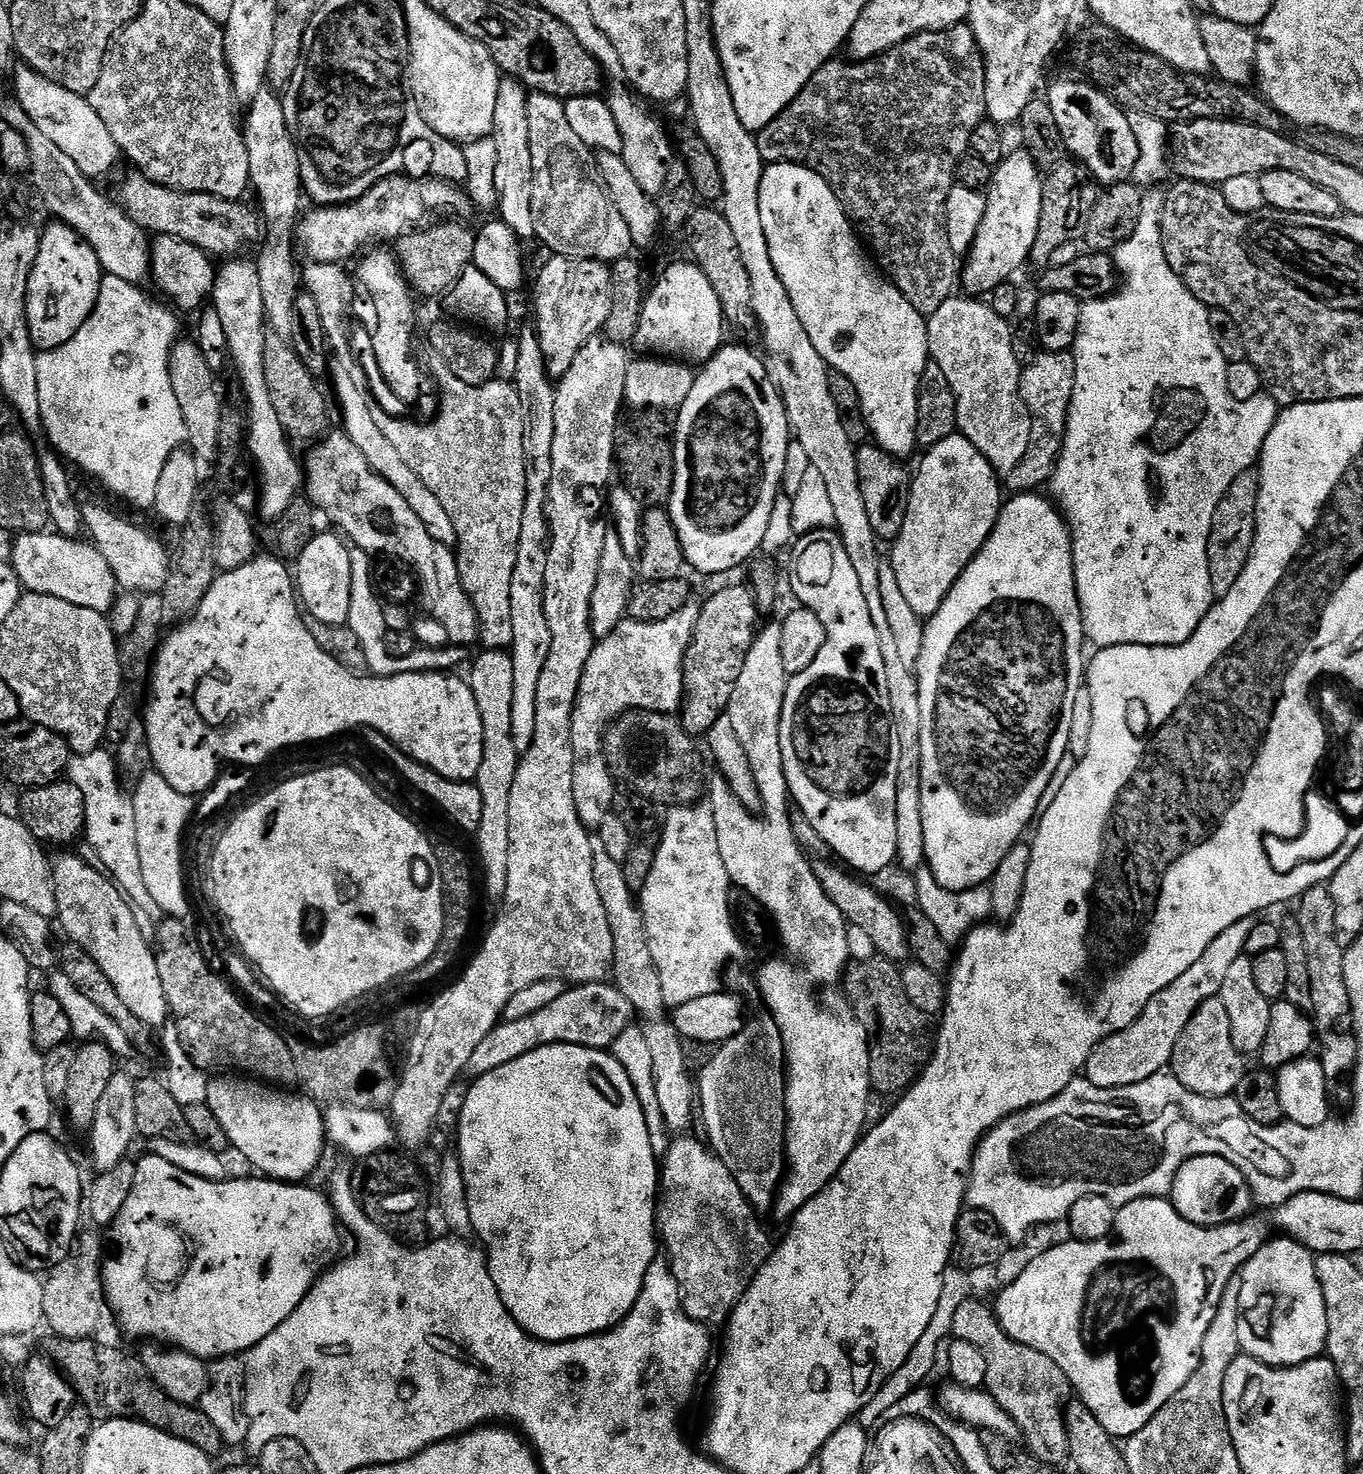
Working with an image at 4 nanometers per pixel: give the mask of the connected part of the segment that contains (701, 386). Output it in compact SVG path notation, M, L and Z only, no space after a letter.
M730 344L721 347L720 351L715 352L712 355L712 359L707 361L696 372L694 387L691 388L690 394L686 394L686 402L680 405L678 409L680 417L677 418L676 424L674 420L674 443L676 446L674 482L672 483L672 496L668 499L666 505L669 514L672 515L674 526L678 530L678 538L682 542L685 561L691 567L693 564L700 572L709 572L708 576L712 578L715 578L719 571L739 569L741 567L740 564L744 563L747 565L761 551L763 538L766 535L766 528L770 523L770 516L773 513L775 498L782 492L784 471L786 470L786 454L788 453L788 445L790 443L788 415L780 397L780 391L776 389L776 383L772 381L771 376L768 374L767 363L759 355L756 357L750 349L739 348L736 344Z

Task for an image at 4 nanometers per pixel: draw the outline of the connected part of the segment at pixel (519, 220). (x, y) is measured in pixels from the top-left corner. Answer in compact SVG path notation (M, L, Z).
M513 78L501 79L498 86L498 103L494 105L494 126L490 139L498 150L498 163L494 169L494 186L498 194L498 216L521 241L535 237L534 214L530 206L534 170L530 162L530 125L526 115L529 89Z

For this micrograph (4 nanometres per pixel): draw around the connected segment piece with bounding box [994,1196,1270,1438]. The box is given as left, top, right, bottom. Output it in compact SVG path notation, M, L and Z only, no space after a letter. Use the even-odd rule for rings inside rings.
M1147 1196L1147 1197L1146 1197L1146 1198L1142 1198L1142 1199L1141 1199L1141 1200L1135 1200L1135 1201L1134 1201L1134 1202L1130 1202L1130 1203L1129 1203L1129 1204L1121 1204L1121 1205L1119 1205L1119 1208L1118 1208L1118 1211L1117 1211L1117 1214L1116 1214L1116 1222L1117 1222L1117 1225L1120 1225L1120 1226L1123 1226L1123 1224L1124 1224L1124 1223L1126 1223L1126 1222L1127 1222L1127 1220L1129 1220L1129 1222L1130 1222L1130 1223L1132 1223L1132 1224L1133 1224L1133 1226L1134 1226L1134 1227L1136 1227L1136 1233L1134 1233L1134 1234L1133 1234L1133 1236L1132 1236L1132 1240L1133 1240L1133 1242L1134 1242L1134 1243L1136 1243L1136 1245L1134 1245L1134 1246L1133 1246L1133 1248L1131 1248L1131 1246L1130 1246L1130 1245L1128 1245L1128 1244L1119 1244L1119 1242L1118 1242L1118 1241L1116 1241L1116 1238L1112 1238L1112 1239L1109 1239L1109 1240L1108 1240L1108 1241L1107 1241L1107 1242L1104 1242L1104 1243L1100 1243L1100 1242L1096 1242L1096 1243L1093 1243L1093 1244L1092 1244L1092 1245L1091 1245L1091 1246L1085 1246L1085 1245L1084 1245L1084 1244L1083 1244L1083 1243L1080 1243L1080 1242L1071 1242L1071 1243L1072 1243L1072 1244L1068 1244L1068 1245L1064 1245L1064 1244L1056 1244L1056 1245L1054 1245L1054 1246L1053 1246L1053 1248L1052 1248L1052 1249L1050 1249L1050 1250L1049 1250L1049 1252L1048 1252L1048 1257L1046 1257L1046 1258L1045 1258L1045 1260L1044 1260L1044 1268L1045 1268L1045 1272L1044 1272L1044 1277L1042 1277L1042 1278L1041 1278L1041 1280L1040 1280L1040 1284L1035 1284L1035 1282L1034 1282L1034 1281L1032 1281L1032 1280L1028 1280L1028 1279L1029 1279L1029 1278L1024 1278L1024 1279L1021 1279L1021 1280L1020 1280L1020 1281L1019 1281L1019 1283L1015 1283L1015 1284L1009 1284L1009 1285L1007 1285L1007 1287L1005 1287L1005 1288L1004 1288L1004 1289L1003 1289L1003 1291L1001 1291L1001 1292L1004 1292L1004 1293L1002 1293L1002 1294L1001 1294L1001 1296L1000 1296L1000 1301L998 1301L998 1302L997 1302L997 1304L994 1304L994 1312L995 1312L995 1315L996 1315L996 1316L997 1316L997 1317L998 1317L998 1323L999 1323L999 1325L1000 1325L1000 1327L1001 1327L1001 1328L1003 1328L1003 1329L1004 1329L1004 1331L1005 1331L1005 1332L1007 1332L1007 1333L1008 1333L1008 1335L1009 1335L1009 1336L1011 1336L1011 1337L1012 1337L1012 1339L1013 1339L1013 1340L1017 1340L1017 1341L1018 1341L1018 1342L1022 1342L1022 1343L1023 1343L1023 1344L1028 1344L1028 1345L1030 1345L1030 1346L1031 1346L1031 1347L1032 1347L1032 1348L1037 1348L1037 1349L1038 1349L1038 1351L1040 1351L1040 1352L1041 1352L1041 1353L1042 1353L1042 1354L1046 1354L1046 1358L1050 1358L1050 1359L1051 1359L1051 1360L1053 1360L1053 1362L1055 1362L1055 1364L1056 1364L1056 1365L1057 1365L1057 1366L1058 1366L1058 1370L1062 1370L1062 1374L1063 1374L1063 1375L1064 1375L1064 1377L1065 1377L1065 1378L1067 1378L1067 1380L1068 1380L1068 1382L1069 1382L1069 1385L1070 1385L1070 1388L1071 1388L1071 1391L1072 1391L1072 1392L1073 1392L1073 1393L1075 1393L1075 1395L1076 1395L1076 1396L1077 1396L1077 1397L1078 1397L1078 1399L1079 1399L1079 1400L1081 1400L1081 1402L1082 1402L1082 1403L1083 1403L1083 1404L1084 1404L1084 1405L1086 1405L1086 1406L1087 1406L1087 1408L1089 1408L1089 1409L1090 1409L1090 1410L1091 1410L1091 1412L1092 1412L1092 1413L1093 1413L1093 1414L1094 1414L1094 1418L1098 1418L1098 1422L1102 1422L1102 1426L1103 1426L1103 1427L1104 1427L1104 1429L1106 1429L1106 1430L1107 1430L1107 1432L1108 1432L1108 1433L1110 1433L1110 1435L1112 1435L1112 1436L1113 1436L1113 1438L1127 1438L1127 1437L1130 1437L1130 1436L1133 1436L1133 1435L1134 1435L1134 1434L1138 1434L1138 1430L1142 1430L1142 1426L1146 1426L1146 1422L1150 1422L1150 1418L1154 1418L1154 1414L1158 1414L1158 1410L1162 1410L1162 1409L1163 1409L1163 1408L1164 1408L1164 1407L1165 1407L1165 1406L1166 1406L1166 1405L1167 1405L1167 1404L1168 1404L1168 1403L1169 1403L1169 1402L1171 1402L1171 1401L1172 1401L1172 1399L1173 1399L1173 1398L1174 1398L1174 1394L1178 1394L1178 1390L1182 1390L1182 1386L1185 1386L1185 1384L1186 1384L1186 1382L1188 1382L1188 1380L1190 1380L1190 1378L1191 1378L1191 1375L1192 1375L1192 1374L1194 1374L1194 1372L1195 1372L1195 1371L1196 1371L1196 1370L1198 1370L1198 1366L1199 1366L1199 1362L1200 1362L1200 1355L1201 1355L1201 1354L1202 1354L1202 1344L1203 1344L1203 1338L1205 1338L1205 1336L1206 1336L1206 1332L1207 1332L1207 1330L1208 1330L1208 1328L1210 1328L1210 1324L1211 1324L1211 1322L1212 1322L1212 1320L1214 1320L1214 1316L1215 1316L1215 1312L1216 1312L1216 1310L1217 1310L1217 1308L1218 1308L1218 1306L1219 1306L1219 1298L1221 1298L1221 1296L1222 1296L1222 1294L1223 1294L1223 1290L1224 1290L1224 1288L1226 1288L1226 1284L1227 1284L1227 1283L1228 1283L1228 1282L1230 1282L1230 1280L1231 1280L1231 1278L1232 1278L1232 1276L1234 1276L1234 1275L1237 1275L1237 1273L1239 1273L1239 1271L1240 1271L1240 1269L1241 1269L1241 1265L1242 1265L1242 1264L1244 1264L1244 1263L1245 1263L1245 1262L1247 1262L1247 1261L1248 1261L1248 1260L1249 1260L1249 1259L1250 1259L1250 1258L1251 1258L1251 1256L1253 1256L1253 1255L1254 1255L1254 1254L1256 1254L1256 1252L1258 1252L1258 1250L1259 1250L1259 1248L1260 1248L1260 1246L1261 1246L1261 1245L1262 1245L1262 1242L1264 1242L1264 1241L1267 1241L1267 1240L1268 1240L1268 1239L1269 1239L1269 1236L1270 1236L1270 1233L1268 1233L1268 1220L1267 1220L1267 1218L1266 1218L1266 1217L1264 1217L1264 1216L1248 1216L1248 1217L1246 1217L1246 1218L1245 1218L1245 1220L1232 1220L1232 1221L1230 1221L1230 1222L1229 1222L1229 1224L1216 1224L1216 1225L1214 1225L1214 1226L1213 1226L1213 1228L1203 1228L1203 1226L1202 1226L1202 1225L1200 1225L1200 1224L1195 1224L1195 1222L1194 1222L1194 1221L1192 1221L1192 1220L1187 1220L1187 1218L1186 1218L1186 1217L1184 1217L1184 1216L1183 1216L1183 1215L1184 1215L1184 1214L1185 1214L1185 1213L1184 1213L1184 1212L1183 1212L1183 1211L1181 1211L1181 1209L1179 1209L1179 1208L1175 1208L1175 1207L1174 1207L1174 1206L1173 1206L1173 1204L1172 1204L1172 1201L1171 1201L1171 1199L1168 1199L1168 1198L1161 1198L1161 1197L1159 1197L1159 1196ZM1131 1252L1133 1252L1133 1254L1134 1254L1134 1255L1136 1255L1136 1256L1137 1256L1137 1258L1138 1258L1138 1259L1140 1259L1140 1260L1136 1260L1136 1261L1134 1261L1134 1262L1133 1262L1133 1264L1131 1264L1131 1262L1130 1262L1130 1261L1128 1261L1128 1260L1124 1260L1124 1259L1126 1259L1126 1258L1127 1258L1127 1256L1128 1256L1128 1255L1130 1255L1130 1254L1131 1254ZM1103 1256L1105 1256L1105 1258L1106 1258L1106 1259L1108 1259L1108 1268L1109 1268L1109 1270L1110 1270L1110 1271L1112 1271L1112 1272L1120 1272L1120 1271L1124 1271L1124 1272L1128 1272L1128 1271L1130 1271L1130 1270L1131 1270L1131 1268L1133 1268L1133 1272L1132 1272L1132 1273L1130 1273L1130 1274L1129 1274L1129 1276L1128 1276L1128 1277L1126 1277L1126 1278L1125 1278L1125 1280L1124 1280L1124 1292L1125 1292L1125 1294L1126 1294L1126 1295L1128 1295L1128 1296L1132 1296L1132 1297L1130 1297L1130 1298L1129 1298L1129 1300L1128 1300L1128 1304L1129 1304L1129 1308L1128 1308L1128 1317L1126 1317L1126 1318L1125 1318L1125 1320L1124 1320L1124 1316L1123 1316L1123 1314L1122 1314L1122 1313L1120 1313L1120 1312L1112 1312L1112 1308L1116 1308L1116 1307L1118 1307L1118 1306L1119 1306L1119 1304L1120 1304L1120 1280L1119 1280L1119 1278L1118 1278L1118 1277L1116 1277L1116 1276L1112 1276L1112 1277L1110 1277L1110 1278L1109 1278L1109 1280L1108 1280L1108 1281L1104 1281L1104 1280L1096 1280L1096 1281L1094 1281L1094 1282L1093 1282L1093 1284L1091 1284L1091 1280L1092 1280L1092 1272L1091 1272L1091 1270L1090 1270L1090 1269L1088 1269L1088 1268L1076 1268L1076 1267L1078 1267L1078 1266L1079 1266L1079 1264L1080 1264L1080 1260L1100 1260L1100 1259L1102 1259L1102 1258L1103 1258ZM1091 1288L1093 1288L1093 1290L1094 1290L1094 1291L1096 1291L1096 1293L1094 1293L1094 1294L1093 1294L1093 1296L1092 1296L1092 1297L1090 1297L1090 1298L1089 1298L1089 1300L1088 1300L1088 1304L1089 1304L1089 1308L1084 1308L1084 1309L1082 1309L1082 1310L1081 1310L1081 1312L1071 1312L1071 1310L1070 1310L1070 1309L1068 1309L1068 1308L1072 1308L1072 1307L1074 1307L1074 1306L1075 1306L1075 1304L1076 1304L1076 1303L1078 1303L1078 1302L1079 1302L1079 1300L1080 1300L1080 1299L1082 1299L1082 1298L1083 1298L1083 1296L1084 1296L1084 1295L1086 1295L1086 1294L1087 1294L1087 1292L1088 1292L1088 1291L1090 1291L1090 1290L1091 1290ZM1032 1299L1036 1299L1036 1304L1037 1304L1037 1306L1038 1306L1038 1307L1040 1307L1040 1308L1041 1308L1041 1312L1040 1312L1040 1316L1032 1316L1032 1317L1028 1317L1028 1316L1024 1316L1024 1317L1022 1317L1022 1318L1021 1318L1021 1320L1020 1320L1020 1316L1019 1316L1019 1314L1018 1314L1018 1313L1016 1313L1016 1312L1012 1312L1012 1308L1016 1308L1016 1307L1018 1307L1018 1306L1019 1306L1019 1304L1028 1304L1028 1303L1030 1303L1030 1302L1031 1302L1031 1300L1032 1300Z

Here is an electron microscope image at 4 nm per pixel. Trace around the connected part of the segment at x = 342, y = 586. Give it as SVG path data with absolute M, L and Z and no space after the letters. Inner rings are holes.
M328 532L321 536L320 533L313 535L306 550L302 550L300 557L294 561L294 583L299 603L307 615L330 626L344 626L350 618L352 563L349 545L339 535L336 536L331 536Z

